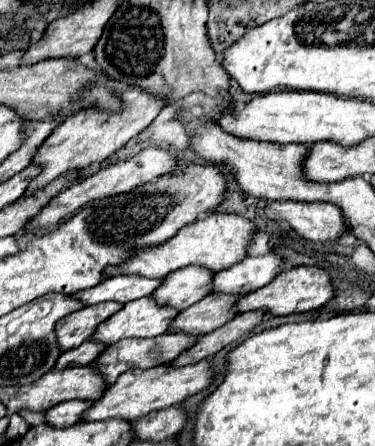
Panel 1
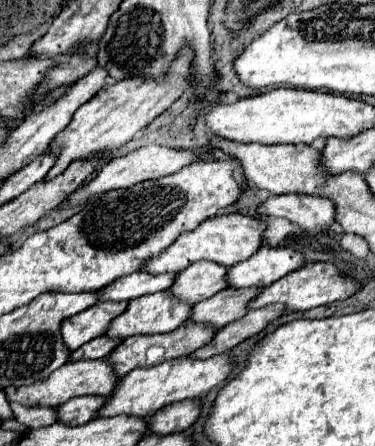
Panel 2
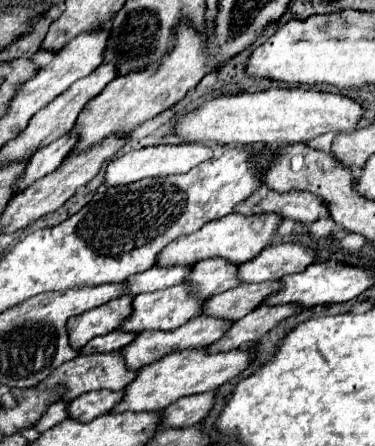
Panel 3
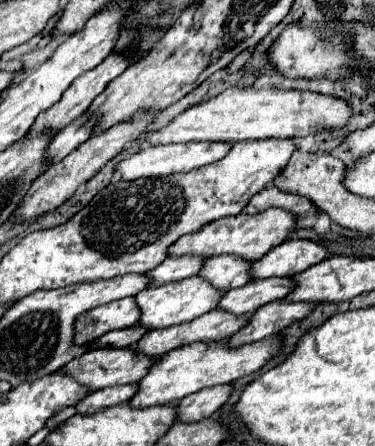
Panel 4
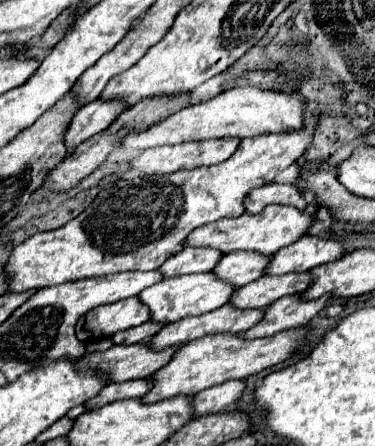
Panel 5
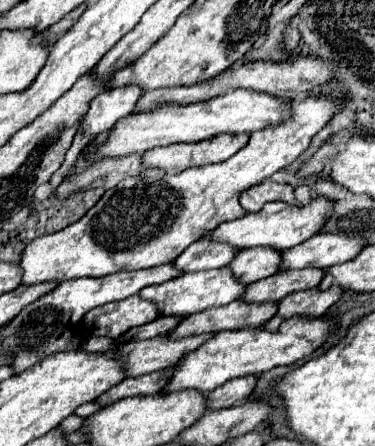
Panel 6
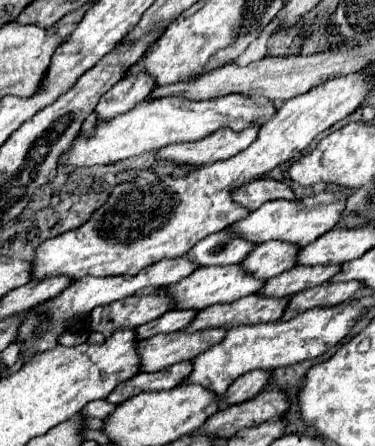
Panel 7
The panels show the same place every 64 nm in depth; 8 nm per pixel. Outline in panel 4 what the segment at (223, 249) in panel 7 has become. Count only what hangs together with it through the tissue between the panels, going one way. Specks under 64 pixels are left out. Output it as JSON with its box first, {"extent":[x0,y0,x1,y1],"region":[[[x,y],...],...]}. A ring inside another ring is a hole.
{"extent":[146,256,204,288],"region":[[[182,256],[182,258],[166,258],[162,264],[158,264],[156,268],[152,268],[146,276],[148,276],[148,286],[156,288],[160,284],[168,284],[168,282],[178,282],[190,276],[196,276],[200,272],[204,258],[198,256]]]}

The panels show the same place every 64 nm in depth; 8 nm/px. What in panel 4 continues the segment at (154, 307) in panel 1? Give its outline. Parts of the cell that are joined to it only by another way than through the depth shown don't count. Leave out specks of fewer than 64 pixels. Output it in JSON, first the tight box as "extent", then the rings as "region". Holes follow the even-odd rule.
{"extent":[136,276,224,328],"region":[[[192,276],[192,278],[180,280],[174,284],[164,284],[158,288],[146,288],[140,294],[136,294],[136,302],[140,308],[138,326],[142,326],[142,328],[170,328],[170,326],[188,322],[196,316],[202,316],[202,314],[214,310],[220,300],[220,294],[224,294],[224,292],[214,290],[200,276]]]}

